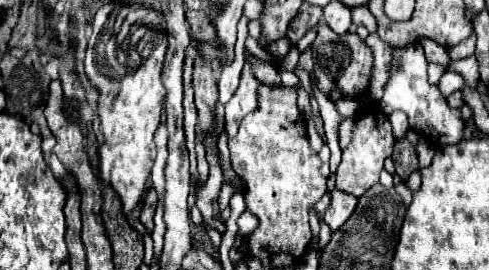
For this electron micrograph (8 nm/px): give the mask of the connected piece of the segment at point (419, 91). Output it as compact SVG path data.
M408 44L408 48L394 48L392 72L380 108L384 110L384 114L392 114L392 110L402 110L408 116L410 128L426 136L432 146L458 144L462 140L464 130L462 114L460 110L448 106L446 96L440 92L438 86L426 82L426 66L428 62L420 44Z

